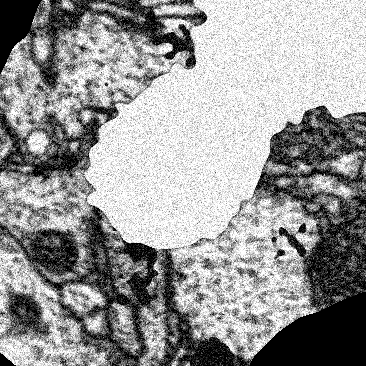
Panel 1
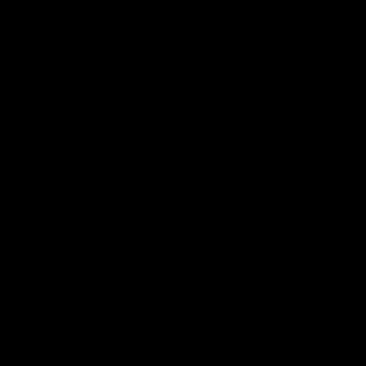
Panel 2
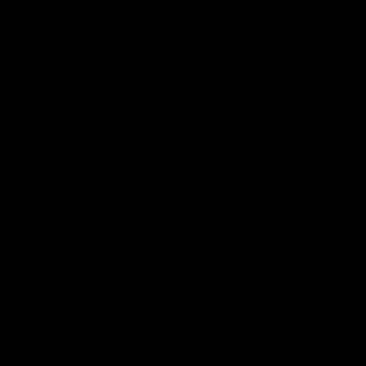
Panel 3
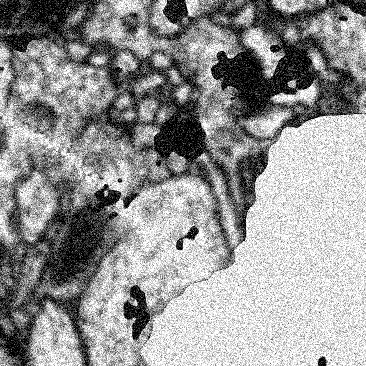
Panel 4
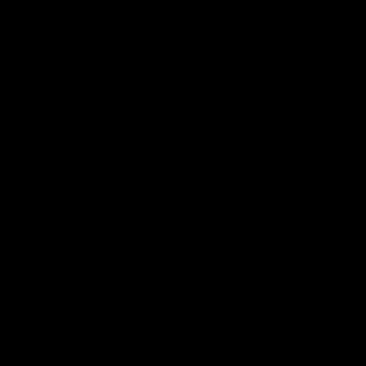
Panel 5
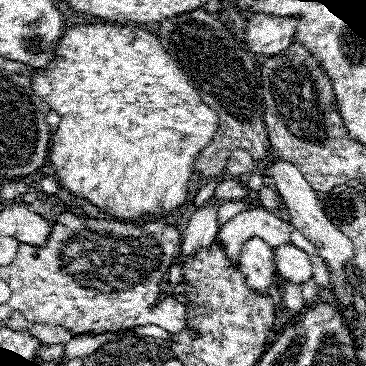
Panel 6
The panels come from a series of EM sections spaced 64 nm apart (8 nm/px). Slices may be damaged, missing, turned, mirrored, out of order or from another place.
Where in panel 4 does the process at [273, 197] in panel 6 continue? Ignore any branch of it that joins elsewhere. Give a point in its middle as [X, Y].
[153, 82]

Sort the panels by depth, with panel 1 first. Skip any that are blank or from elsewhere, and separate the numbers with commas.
1, 4, 6

